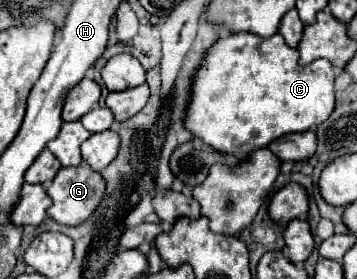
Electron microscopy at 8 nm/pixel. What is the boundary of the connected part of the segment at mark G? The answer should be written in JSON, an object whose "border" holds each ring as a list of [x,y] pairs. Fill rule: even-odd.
{"border":[[[81,163],[77,167],[61,167],[57,177],[47,189],[47,195],[53,199],[53,205],[49,207],[49,217],[55,219],[57,223],[77,227],[95,211],[95,207],[103,197],[103,191],[105,191],[103,177],[97,171],[89,169],[89,165]]]}

